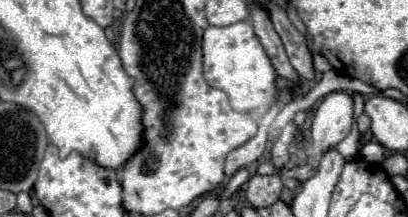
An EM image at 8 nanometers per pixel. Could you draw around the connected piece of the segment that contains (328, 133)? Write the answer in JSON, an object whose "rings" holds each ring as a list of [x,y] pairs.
{"rings":[[[335,91],[323,97],[319,103],[313,127],[311,127],[311,139],[313,149],[317,153],[323,153],[343,141],[353,125],[353,99],[345,91]]]}

